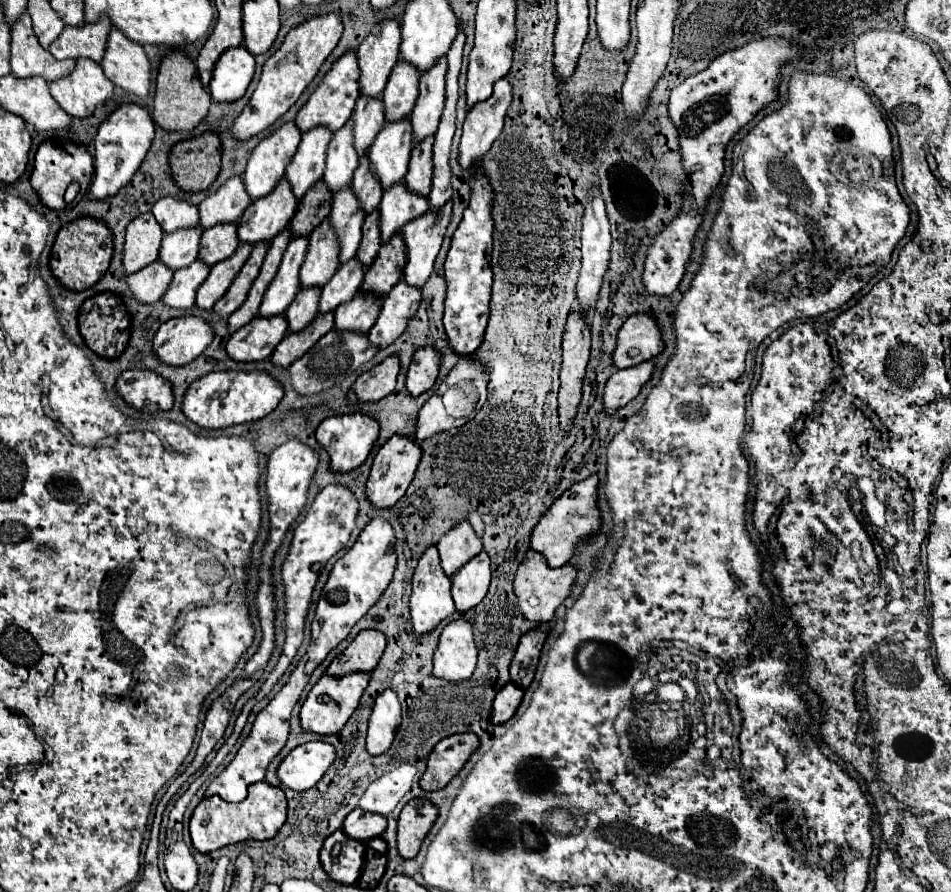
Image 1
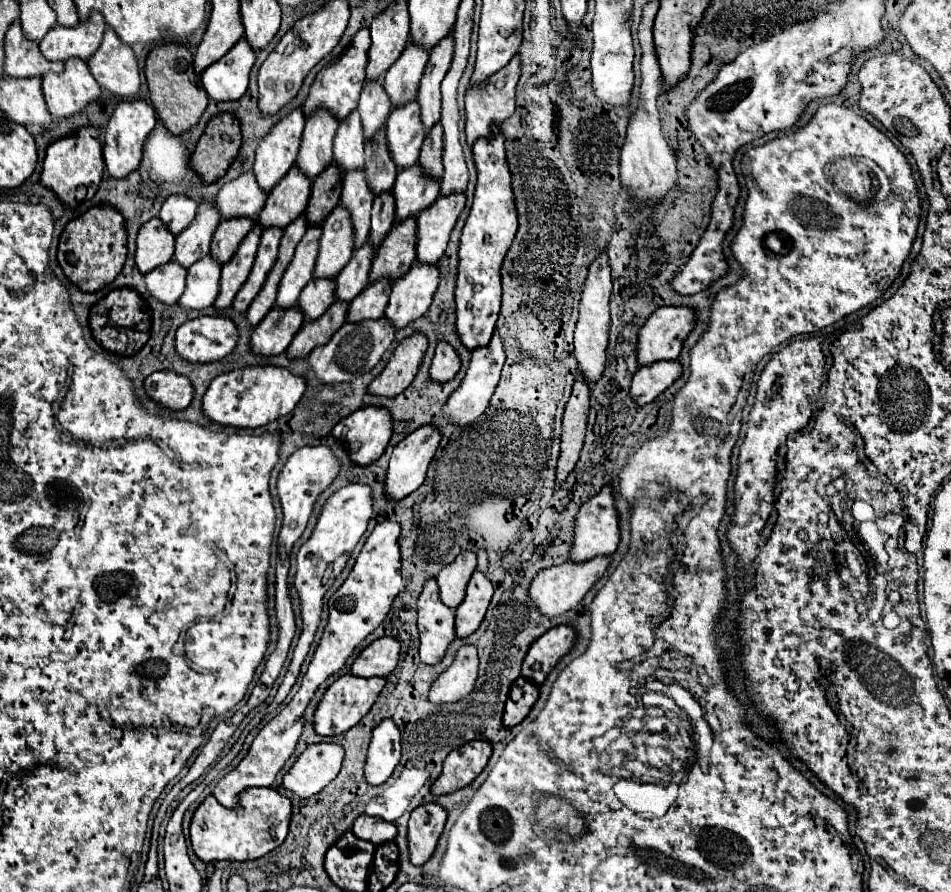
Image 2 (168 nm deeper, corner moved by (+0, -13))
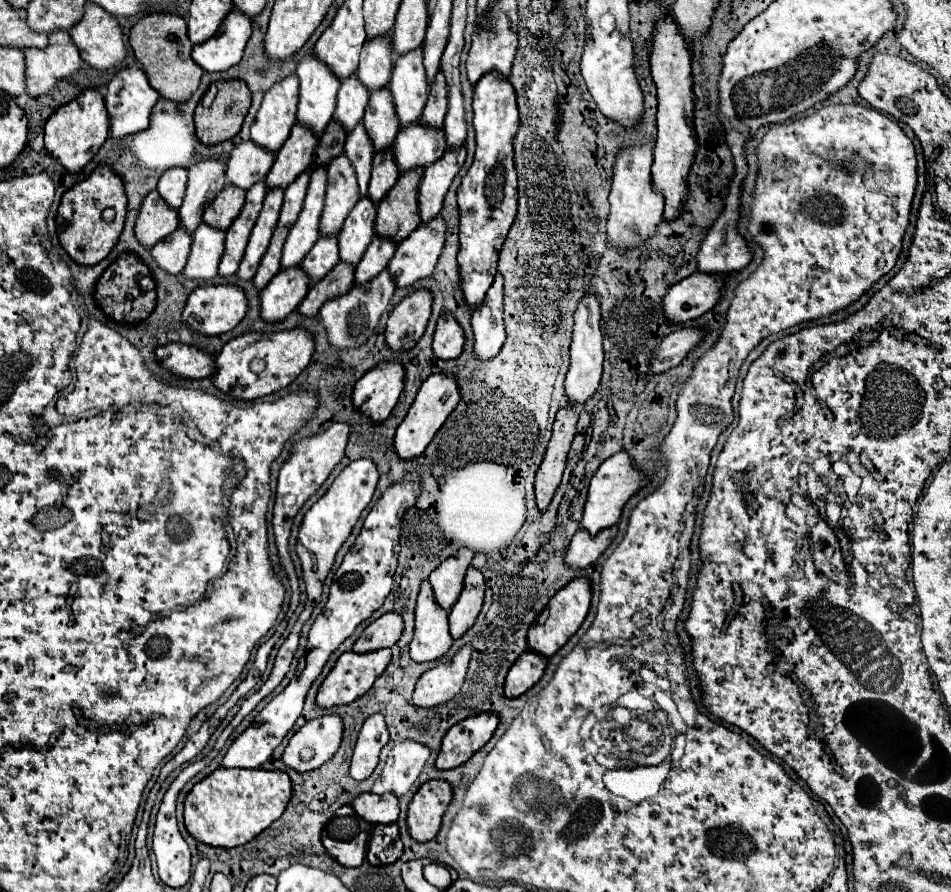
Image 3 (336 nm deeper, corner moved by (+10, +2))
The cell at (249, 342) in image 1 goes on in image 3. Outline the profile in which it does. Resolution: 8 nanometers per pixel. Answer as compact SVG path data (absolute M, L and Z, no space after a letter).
M302 266L282 268L262 290L262 318L266 322L284 320L304 300L310 288L310 278Z

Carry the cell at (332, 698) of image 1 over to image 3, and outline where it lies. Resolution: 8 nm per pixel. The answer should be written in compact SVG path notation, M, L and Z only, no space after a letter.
M380 648L380 650L374 650L374 652L364 652L364 654L356 654L356 652L344 652L338 662L334 664L334 668L330 670L330 674L326 676L326 680L322 682L320 690L318 690L318 696L316 696L316 702L318 706L322 708L334 708L334 706L342 706L342 704L350 704L354 702L356 698L360 698L362 694L366 694L374 680L386 670L386 666L390 664L390 658L392 658L392 650L390 648Z

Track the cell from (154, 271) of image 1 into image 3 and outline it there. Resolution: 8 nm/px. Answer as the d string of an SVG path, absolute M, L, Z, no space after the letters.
M178 228L166 240L158 242L152 248L152 256L156 258L158 266L164 268L168 274L180 274L186 266L190 244L192 244L192 234L186 232L184 228Z

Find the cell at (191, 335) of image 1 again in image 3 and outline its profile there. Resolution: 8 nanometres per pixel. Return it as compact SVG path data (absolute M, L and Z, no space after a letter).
M234 284L198 286L186 302L182 318L202 334L216 336L232 330L248 312L242 288Z

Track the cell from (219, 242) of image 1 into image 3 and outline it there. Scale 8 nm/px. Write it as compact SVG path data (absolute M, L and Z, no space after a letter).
M226 186L222 188L222 192L218 192L218 196L206 206L204 210L204 222L214 226L214 228L228 228L232 224L232 220L240 214L242 206L244 206L244 194L238 188Z

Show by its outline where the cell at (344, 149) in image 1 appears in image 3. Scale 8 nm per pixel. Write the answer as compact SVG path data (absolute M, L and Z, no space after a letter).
M350 74L348 78L342 80L342 86L338 90L338 104L334 112L334 120L340 122L346 132L352 132L354 126L362 120L366 104L368 104L370 92L358 84L358 76Z

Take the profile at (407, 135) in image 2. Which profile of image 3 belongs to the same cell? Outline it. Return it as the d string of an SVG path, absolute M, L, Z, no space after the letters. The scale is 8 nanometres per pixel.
M416 48L394 62L390 90L400 126L416 122L422 116L422 108L430 90L430 84L426 84L426 72L422 68L422 48Z

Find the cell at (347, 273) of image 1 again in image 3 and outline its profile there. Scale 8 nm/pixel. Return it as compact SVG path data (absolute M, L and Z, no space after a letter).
M360 198L358 204L352 208L348 218L344 220L344 226L338 234L338 246L340 246L340 260L358 264L364 250L368 248L372 236L374 236L374 216L376 216L376 204L366 198Z

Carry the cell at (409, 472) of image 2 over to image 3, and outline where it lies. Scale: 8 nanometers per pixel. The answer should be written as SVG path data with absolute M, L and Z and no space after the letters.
M436 372L430 374L424 384L420 386L420 392L412 404L412 408L408 410L404 422L398 426L396 430L396 438L394 438L394 446L400 458L404 460L412 460L418 458L426 446L432 442L434 434L440 430L440 426L446 422L446 418L450 416L450 412L458 406L460 402L460 388L458 388L458 380L448 374L448 372Z

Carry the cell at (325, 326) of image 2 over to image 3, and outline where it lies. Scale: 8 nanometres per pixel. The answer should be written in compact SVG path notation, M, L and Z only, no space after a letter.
M338 262L322 280L318 280L318 282L314 282L314 286L310 286L310 290L298 310L304 316L316 316L326 300L348 292L352 286L354 286L354 268L350 268L350 264Z

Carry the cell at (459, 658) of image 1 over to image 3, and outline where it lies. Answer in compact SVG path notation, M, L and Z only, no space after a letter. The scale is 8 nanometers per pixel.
M462 646L450 662L438 664L436 668L424 672L416 684L412 704L418 708L436 708L452 700L464 684L470 654L472 648Z

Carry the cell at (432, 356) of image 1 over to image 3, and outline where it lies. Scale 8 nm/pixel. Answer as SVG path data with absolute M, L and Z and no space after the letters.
M442 312L432 342L434 354L442 360L450 360L462 352L462 346L464 346L462 326L454 320L454 316L450 316L450 312Z

